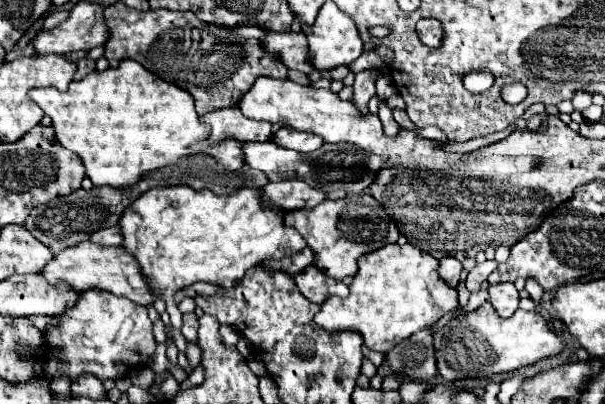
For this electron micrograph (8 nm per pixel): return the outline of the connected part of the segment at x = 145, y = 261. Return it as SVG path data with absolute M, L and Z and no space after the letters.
M188 185L156 187L146 191L140 199L136 199L120 217L118 225L122 233L122 249L138 261L142 269L142 277L148 283L150 291L158 299L166 301L171 325L174 328L180 330L183 324L182 313L178 305L176 307L174 304L174 293L178 289L184 289L198 281L206 281L230 289L236 279L244 277L246 269L256 267L266 259L284 259L306 247L298 231L284 227L282 211L262 209L258 195L260 189L248 189L248 187L238 189L232 195L214 195L208 189L194 191Z

